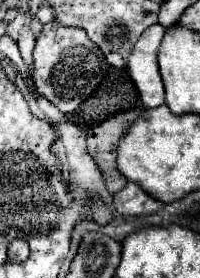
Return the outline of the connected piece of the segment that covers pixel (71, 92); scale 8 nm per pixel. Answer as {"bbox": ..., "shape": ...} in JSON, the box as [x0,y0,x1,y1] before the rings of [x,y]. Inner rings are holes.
{"bbox":[33,21,109,115],"shape":[[[57,21],[43,25],[33,49],[33,83],[37,91],[57,105],[65,115],[73,113],[107,75],[109,63],[105,63],[103,53],[95,43],[89,43],[83,29],[65,27]]]}

